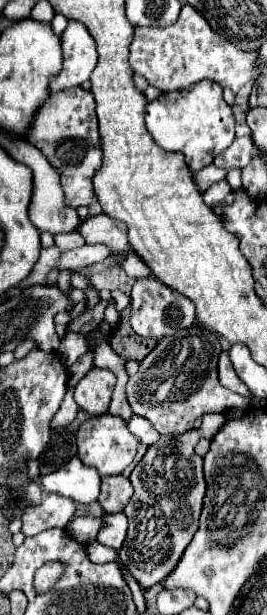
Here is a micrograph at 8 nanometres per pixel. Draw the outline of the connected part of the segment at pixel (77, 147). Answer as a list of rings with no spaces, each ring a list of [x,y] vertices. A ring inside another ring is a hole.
[[[81,86],[51,94],[51,98],[35,116],[33,128],[29,132],[29,142],[37,146],[45,154],[49,164],[61,174],[65,202],[71,208],[89,206],[89,202],[95,198],[91,178],[103,162],[93,94],[83,90]]]

